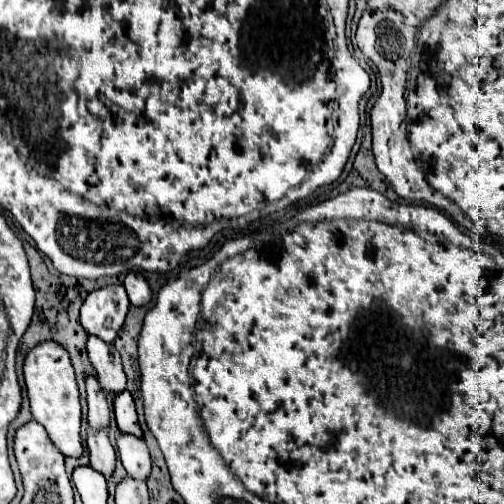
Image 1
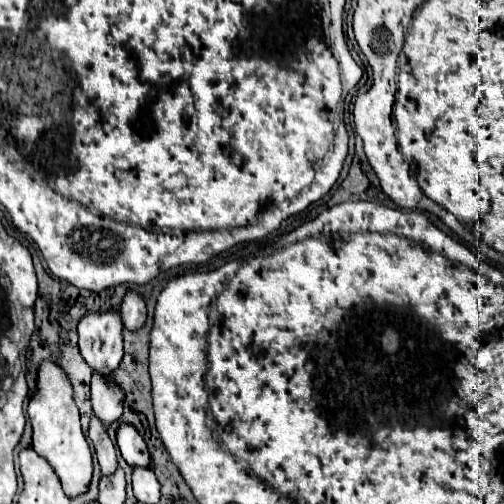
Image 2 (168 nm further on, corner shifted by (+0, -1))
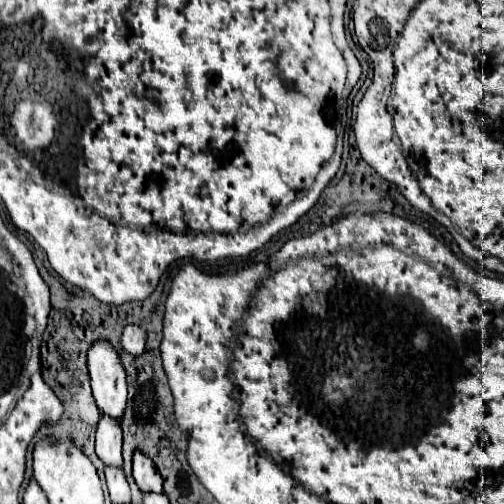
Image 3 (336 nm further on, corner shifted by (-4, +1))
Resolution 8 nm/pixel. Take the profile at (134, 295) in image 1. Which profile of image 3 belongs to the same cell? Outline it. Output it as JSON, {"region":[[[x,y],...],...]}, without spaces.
{"region":[[[126,326],[122,334],[122,348],[138,358],[144,352],[144,342],[146,342],[146,332],[140,326]]]}

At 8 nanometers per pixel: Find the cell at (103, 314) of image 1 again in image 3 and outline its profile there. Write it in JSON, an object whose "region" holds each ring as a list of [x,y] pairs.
{"region":[[[96,342],[88,352],[92,392],[102,414],[122,420],[126,406],[126,374],[116,350],[108,342]]]}

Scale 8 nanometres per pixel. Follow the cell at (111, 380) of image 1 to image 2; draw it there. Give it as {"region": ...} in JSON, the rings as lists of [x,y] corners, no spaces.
{"region":[[[92,372],[92,408],[94,408],[94,414],[106,426],[116,422],[122,414],[124,396],[120,396],[120,392],[114,392],[114,390],[120,390],[114,380],[112,384],[108,384],[104,376],[96,376],[96,372]]]}

